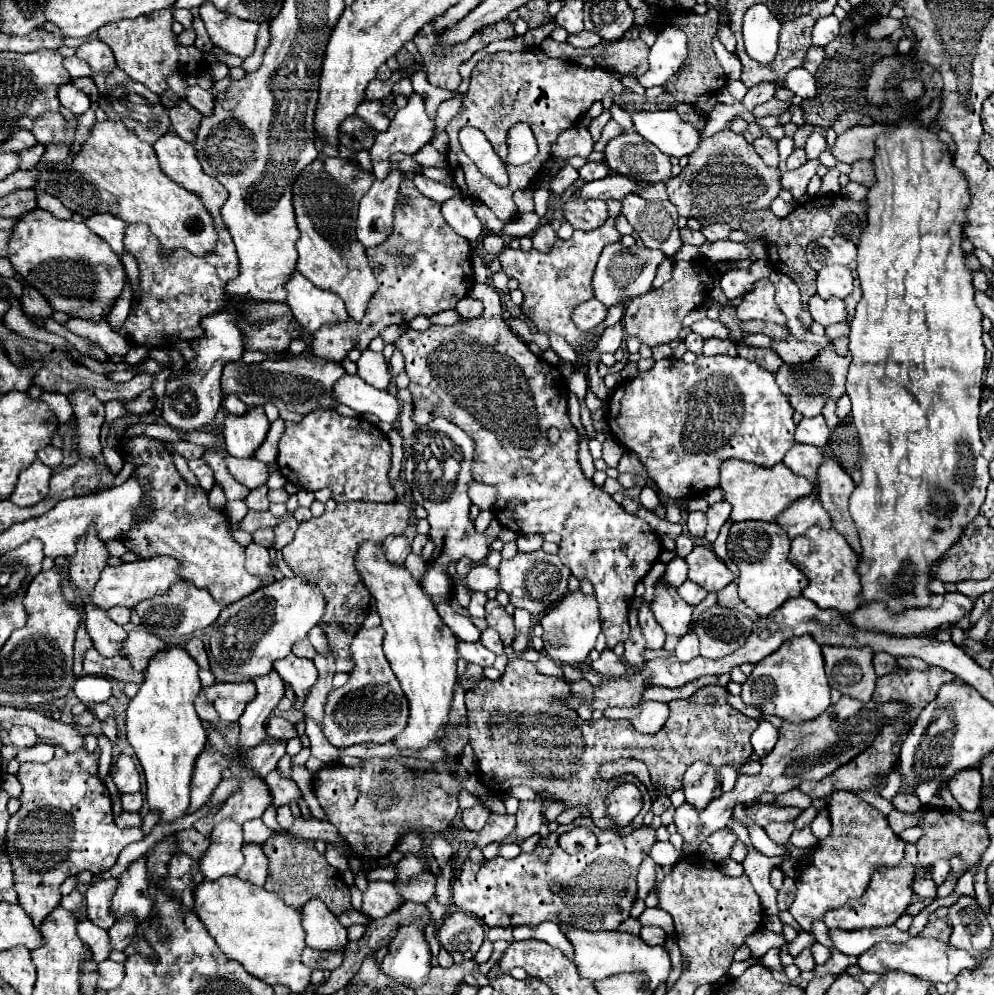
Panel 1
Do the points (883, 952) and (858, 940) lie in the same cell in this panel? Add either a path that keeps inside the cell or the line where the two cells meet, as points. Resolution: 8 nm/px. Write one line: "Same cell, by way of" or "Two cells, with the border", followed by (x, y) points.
Two cells, with the border (857, 958), (878, 943), (891, 943), (895, 941), (897, 944), (900, 944), (906, 943), (911, 938)

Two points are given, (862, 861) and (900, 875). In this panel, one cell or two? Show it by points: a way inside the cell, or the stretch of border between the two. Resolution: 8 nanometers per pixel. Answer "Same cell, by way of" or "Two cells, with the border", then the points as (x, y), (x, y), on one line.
Two cells, with the border (835, 909), (847, 905), (851, 900), (863, 897), (870, 884), (871, 876), (875, 873), (875, 868), (880, 865), (892, 868), (899, 865), (903, 860)

